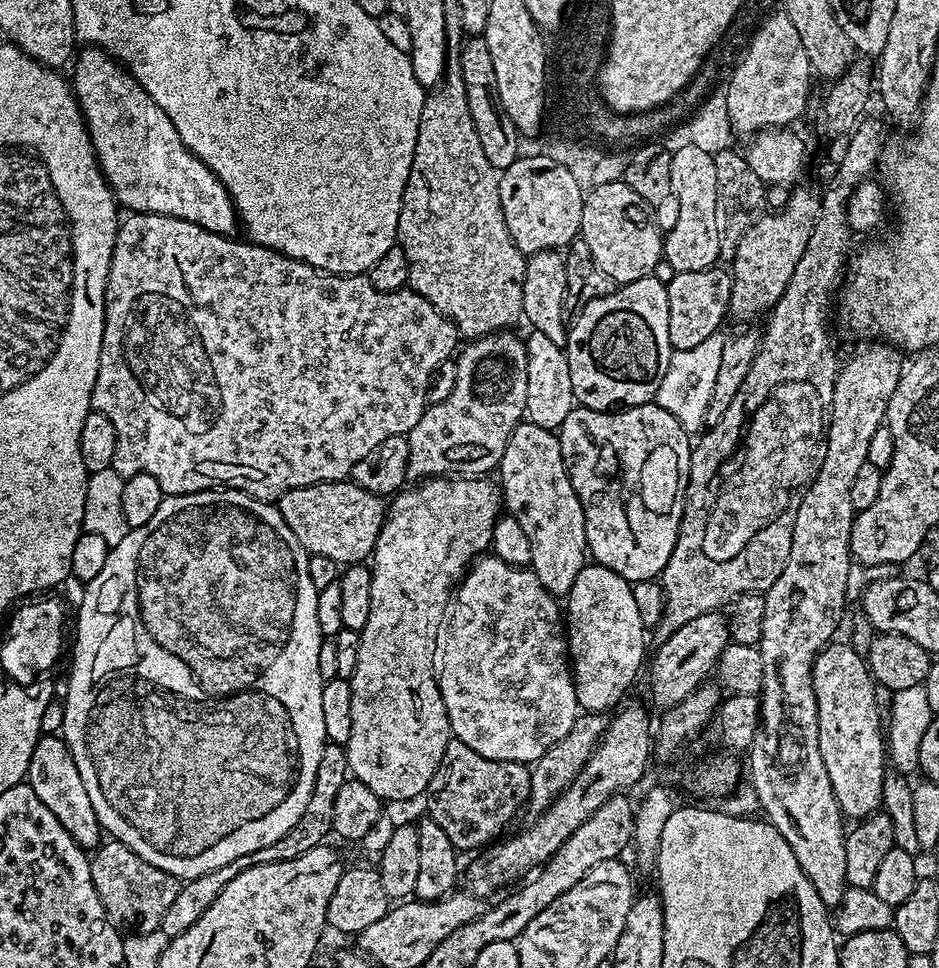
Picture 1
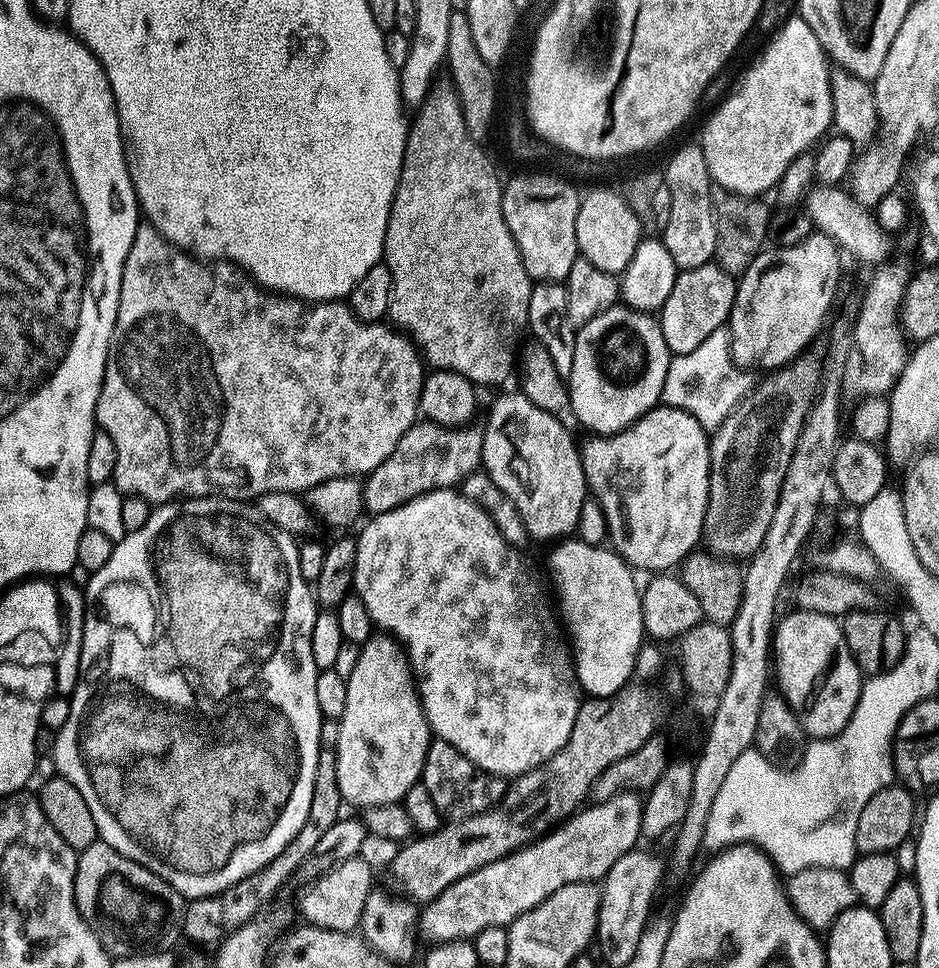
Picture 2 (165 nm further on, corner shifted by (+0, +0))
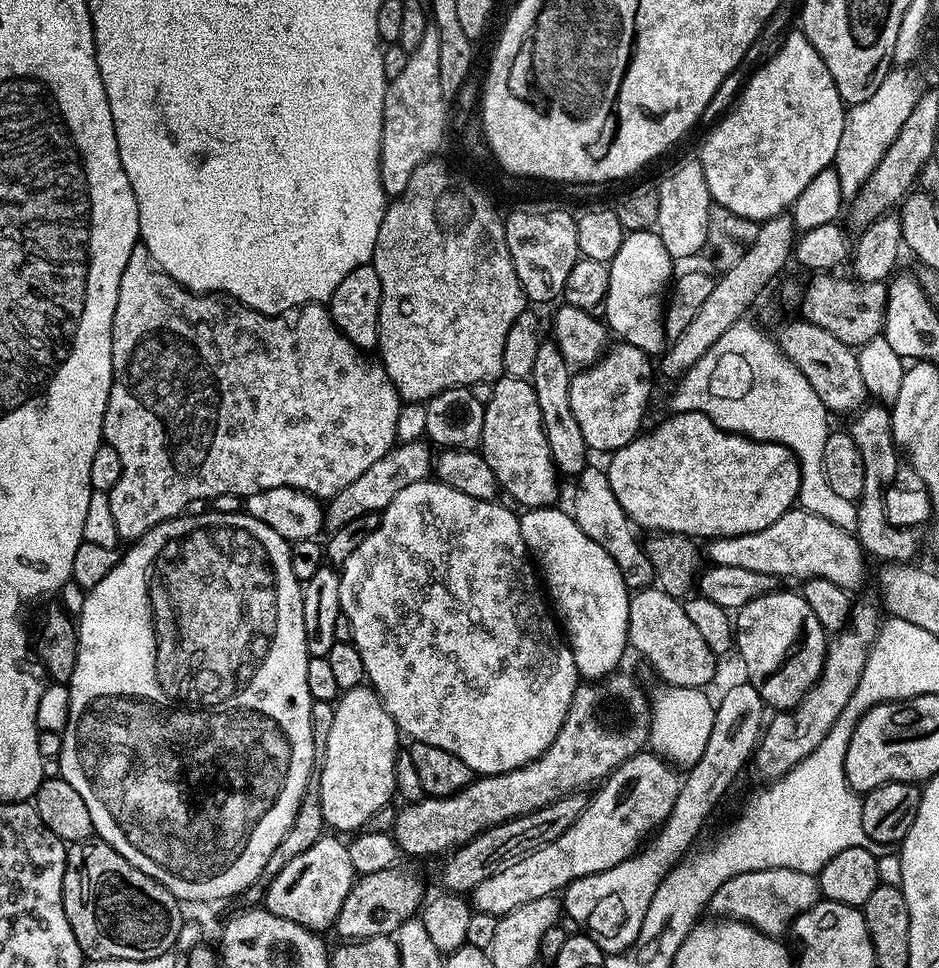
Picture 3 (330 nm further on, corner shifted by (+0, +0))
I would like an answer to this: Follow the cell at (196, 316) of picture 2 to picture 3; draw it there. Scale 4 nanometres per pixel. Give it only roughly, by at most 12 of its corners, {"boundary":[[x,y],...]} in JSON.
{"boundary":[[136,243],[103,439],[121,541],[346,490],[402,401],[323,303],[191,292]]}

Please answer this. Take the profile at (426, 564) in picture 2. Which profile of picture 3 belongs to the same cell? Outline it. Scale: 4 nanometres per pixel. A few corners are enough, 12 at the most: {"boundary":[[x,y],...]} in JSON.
{"boundary":[[435,478],[339,569],[367,683],[482,776],[581,679],[519,515]]}

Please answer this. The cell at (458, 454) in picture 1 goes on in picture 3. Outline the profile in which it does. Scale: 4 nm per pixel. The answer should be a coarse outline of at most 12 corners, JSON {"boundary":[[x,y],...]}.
{"boundary":[[423,439],[397,443],[327,501],[335,530],[433,475]]}

